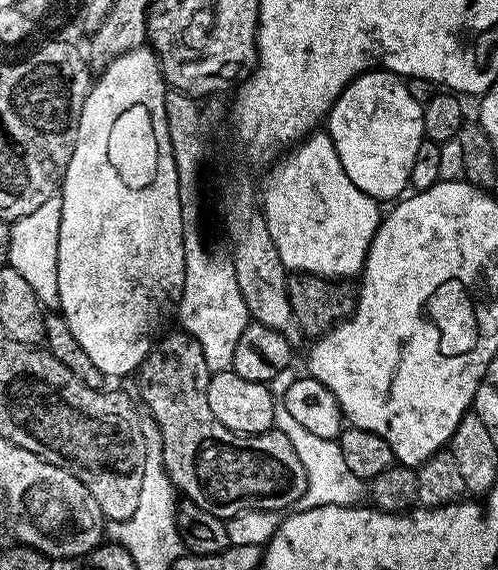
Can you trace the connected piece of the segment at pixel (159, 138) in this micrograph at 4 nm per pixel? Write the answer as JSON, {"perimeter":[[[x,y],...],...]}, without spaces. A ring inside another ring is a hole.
{"perimeter":[[[138,47],[131,49],[128,53],[123,53],[119,57],[114,57],[100,73],[103,74],[101,74],[100,77],[98,74],[97,80],[92,84],[91,89],[87,93],[85,103],[81,107],[81,119],[77,127],[77,143],[73,151],[73,159],[69,159],[69,167],[65,171],[61,186],[61,235],[57,243],[57,295],[59,296],[58,312],[69,323],[69,331],[73,331],[73,339],[77,339],[77,343],[81,343],[85,355],[89,355],[89,359],[96,365],[97,371],[101,371],[104,378],[111,379],[111,377],[127,377],[130,373],[132,376],[132,374],[138,370],[139,366],[143,364],[148,351],[155,345],[157,338],[164,332],[163,324],[166,323],[167,317],[174,318],[176,316],[179,308],[179,300],[185,287],[185,247],[183,246],[183,208],[181,207],[181,199],[179,198],[177,163],[173,159],[173,147],[169,143],[169,127],[165,119],[165,95],[167,94],[169,86],[163,79],[163,70],[159,68],[159,58],[154,49],[150,47]]]}

